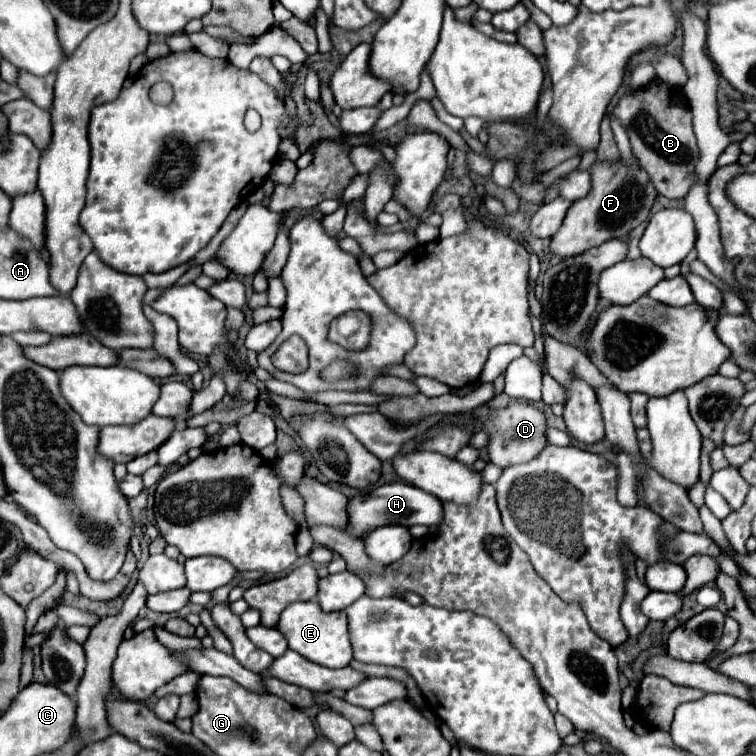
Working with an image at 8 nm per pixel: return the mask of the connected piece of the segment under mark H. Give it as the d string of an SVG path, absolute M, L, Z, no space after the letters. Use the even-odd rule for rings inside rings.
M396 481L396 483L386 483L382 487L374 487L368 493L358 493L350 497L348 507L346 507L346 517L348 517L346 531L356 537L362 537L384 525L402 525L402 527L428 525L432 527L442 521L442 501L422 489Z

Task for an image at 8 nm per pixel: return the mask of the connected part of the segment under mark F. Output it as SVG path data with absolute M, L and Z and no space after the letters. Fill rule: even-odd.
M596 161L590 167L592 191L574 201L566 211L562 227L552 237L550 249L560 257L574 257L592 247L600 247L610 239L622 239L650 215L650 209L658 197L648 173L626 167L622 161Z

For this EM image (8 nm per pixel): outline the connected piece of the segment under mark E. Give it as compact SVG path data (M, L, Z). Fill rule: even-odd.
M308 601L308 603L292 603L288 609L284 609L276 629L286 637L288 647L302 657L330 667L330 669L340 669L348 667L352 661L352 647L348 641L348 619L344 617L344 611L334 611L334 613L324 613L318 603Z

